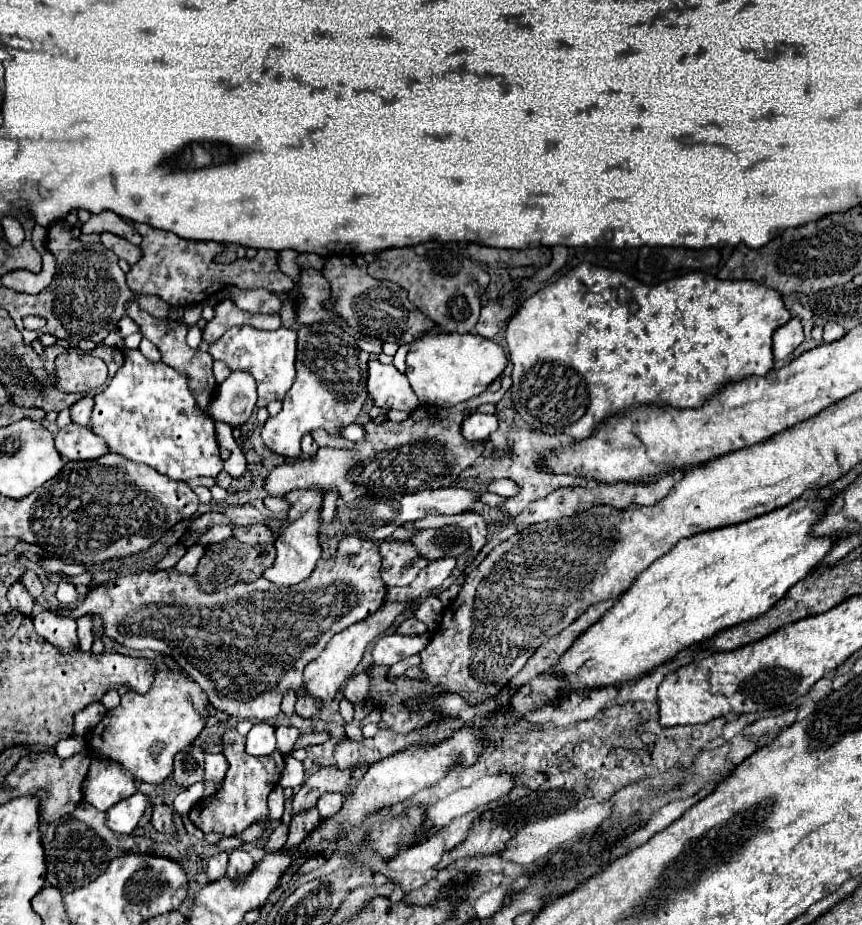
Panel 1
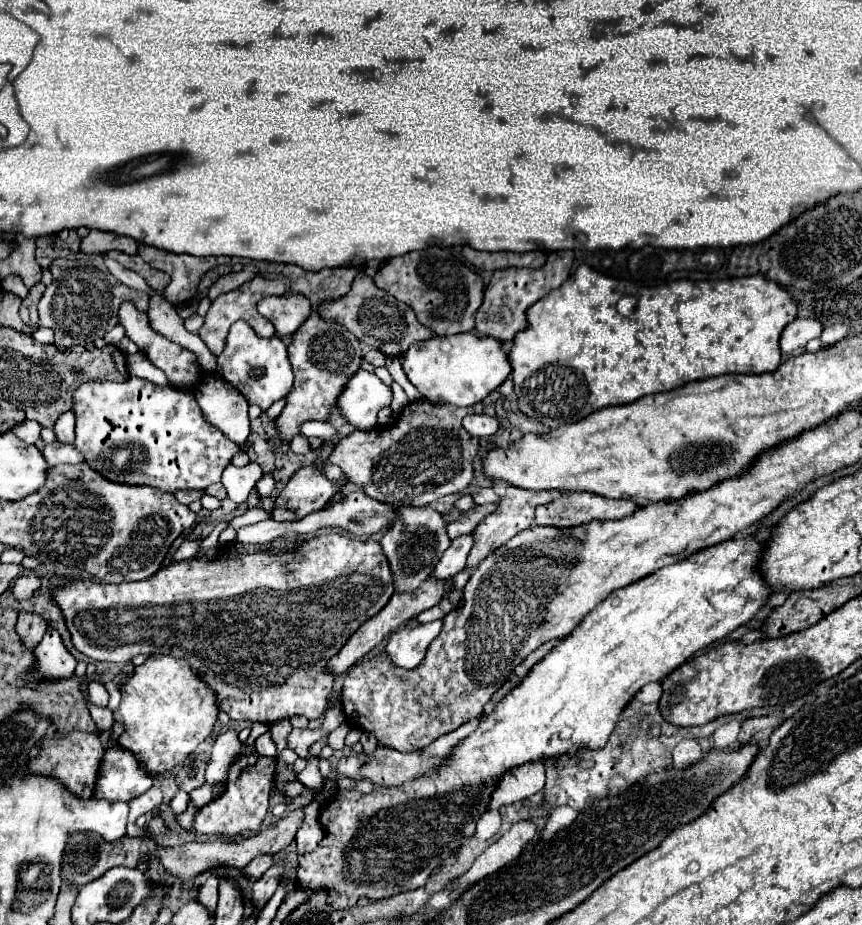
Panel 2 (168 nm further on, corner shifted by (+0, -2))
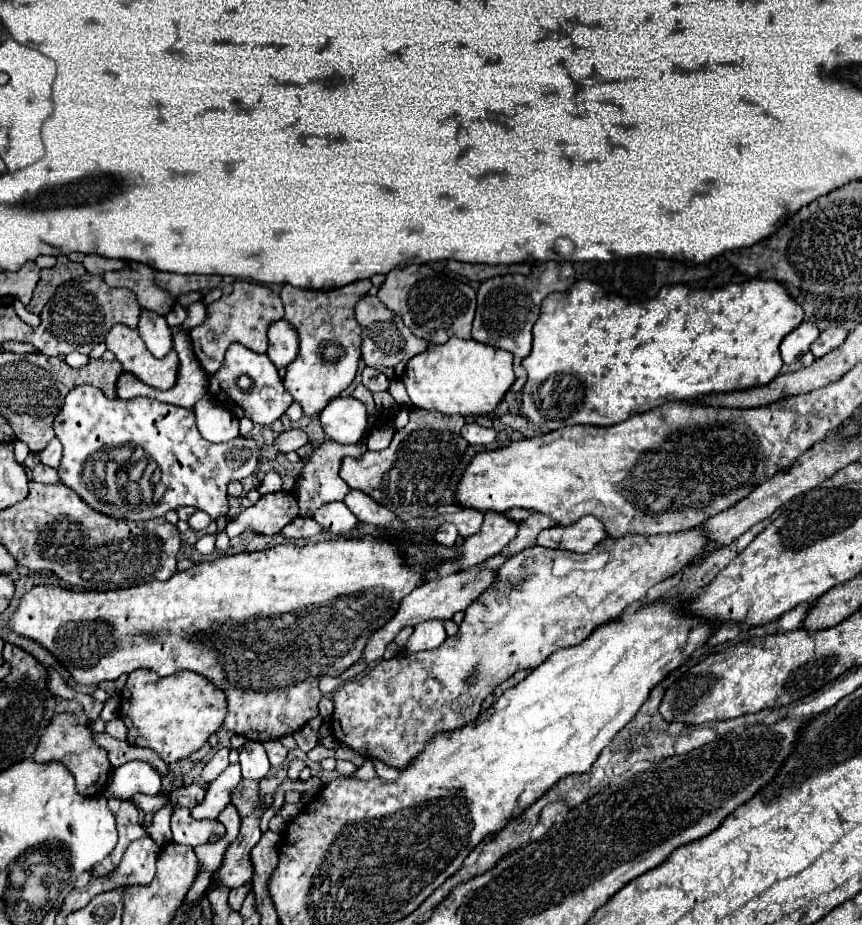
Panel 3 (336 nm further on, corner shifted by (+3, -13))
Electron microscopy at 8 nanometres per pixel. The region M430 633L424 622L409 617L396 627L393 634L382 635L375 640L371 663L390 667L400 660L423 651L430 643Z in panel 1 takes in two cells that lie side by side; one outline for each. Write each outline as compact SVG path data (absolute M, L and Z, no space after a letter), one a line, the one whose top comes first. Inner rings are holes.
M409 617L400 626L396 627L395 632L404 635L419 635L426 633L427 629L424 622L417 620L417 618Z
M396 632L382 635L375 640L371 663L385 667L396 665L400 660L423 651L430 643L430 635L429 632L419 635L404 635Z

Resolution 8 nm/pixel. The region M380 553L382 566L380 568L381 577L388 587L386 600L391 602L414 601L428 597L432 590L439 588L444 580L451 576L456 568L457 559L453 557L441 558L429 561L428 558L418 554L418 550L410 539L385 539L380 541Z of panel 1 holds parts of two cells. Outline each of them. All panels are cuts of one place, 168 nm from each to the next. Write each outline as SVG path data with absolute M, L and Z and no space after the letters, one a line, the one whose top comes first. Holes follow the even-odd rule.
M390 538L379 543L382 558L380 573L388 589L410 586L421 570L430 563L428 558L418 554L410 539Z
M453 557L430 561L425 569L421 570L417 578L407 587L392 587L388 589L386 600L391 602L414 601L428 597L432 590L439 588L444 580L451 576L456 568L457 559Z

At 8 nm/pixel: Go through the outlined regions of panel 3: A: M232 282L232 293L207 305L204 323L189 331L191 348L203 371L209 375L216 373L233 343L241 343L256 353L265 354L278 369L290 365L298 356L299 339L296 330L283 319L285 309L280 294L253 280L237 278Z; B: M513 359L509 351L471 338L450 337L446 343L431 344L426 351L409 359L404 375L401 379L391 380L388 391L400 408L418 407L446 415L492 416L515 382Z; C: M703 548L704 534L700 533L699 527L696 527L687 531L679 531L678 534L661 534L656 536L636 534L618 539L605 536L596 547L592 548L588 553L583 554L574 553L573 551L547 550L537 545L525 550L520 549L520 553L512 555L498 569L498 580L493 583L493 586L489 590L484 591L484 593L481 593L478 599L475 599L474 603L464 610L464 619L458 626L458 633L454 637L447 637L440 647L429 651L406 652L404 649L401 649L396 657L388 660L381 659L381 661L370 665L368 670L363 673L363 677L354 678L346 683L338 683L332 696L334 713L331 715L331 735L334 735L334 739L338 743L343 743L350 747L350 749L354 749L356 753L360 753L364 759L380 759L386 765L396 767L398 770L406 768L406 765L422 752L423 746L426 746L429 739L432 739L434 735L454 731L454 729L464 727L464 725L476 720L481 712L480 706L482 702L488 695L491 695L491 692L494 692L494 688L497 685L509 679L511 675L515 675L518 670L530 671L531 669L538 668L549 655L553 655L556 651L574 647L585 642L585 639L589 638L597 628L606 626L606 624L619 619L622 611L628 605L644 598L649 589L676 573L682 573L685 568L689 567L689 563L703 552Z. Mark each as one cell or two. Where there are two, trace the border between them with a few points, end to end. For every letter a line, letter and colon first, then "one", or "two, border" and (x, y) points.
A: two, border (282, 318), (275, 321), (266, 331), (268, 346), (265, 354)
B: two, border (401, 379), (407, 393), (413, 407)
C: one

